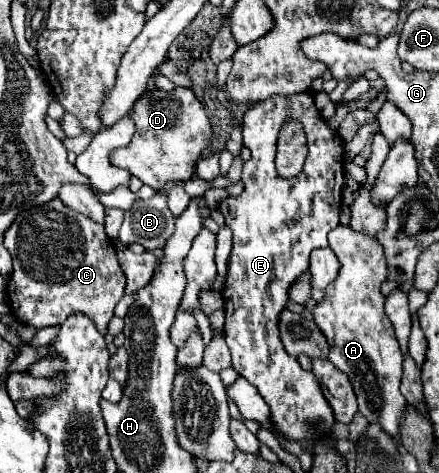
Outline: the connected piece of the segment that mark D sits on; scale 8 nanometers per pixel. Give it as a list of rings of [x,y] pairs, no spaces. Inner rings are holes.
[[[177,87],[171,93],[157,89],[149,97],[145,95],[145,99],[139,99],[133,105],[133,119],[137,125],[133,141],[129,147],[113,151],[111,163],[127,169],[153,189],[163,189],[167,183],[191,179],[197,161],[211,149],[215,141],[215,131],[205,115],[203,105],[197,101],[193,91],[185,87]]]

